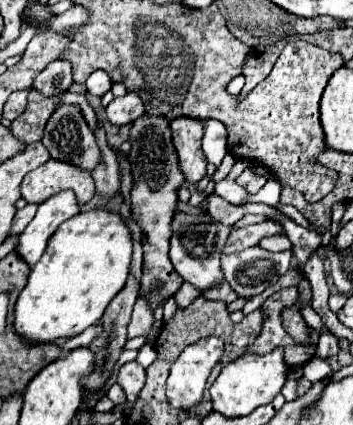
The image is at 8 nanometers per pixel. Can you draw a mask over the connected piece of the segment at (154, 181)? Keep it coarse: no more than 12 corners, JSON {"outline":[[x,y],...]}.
{"outline":[[168,118],[132,122],[132,214],[144,232],[140,294],[156,308],[182,278],[168,250],[178,164]]}

